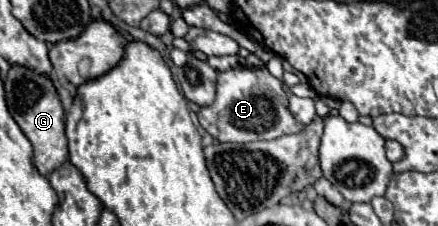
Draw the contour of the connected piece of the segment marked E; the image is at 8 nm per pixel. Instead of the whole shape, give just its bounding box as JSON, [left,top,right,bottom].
[200,66,304,142]

